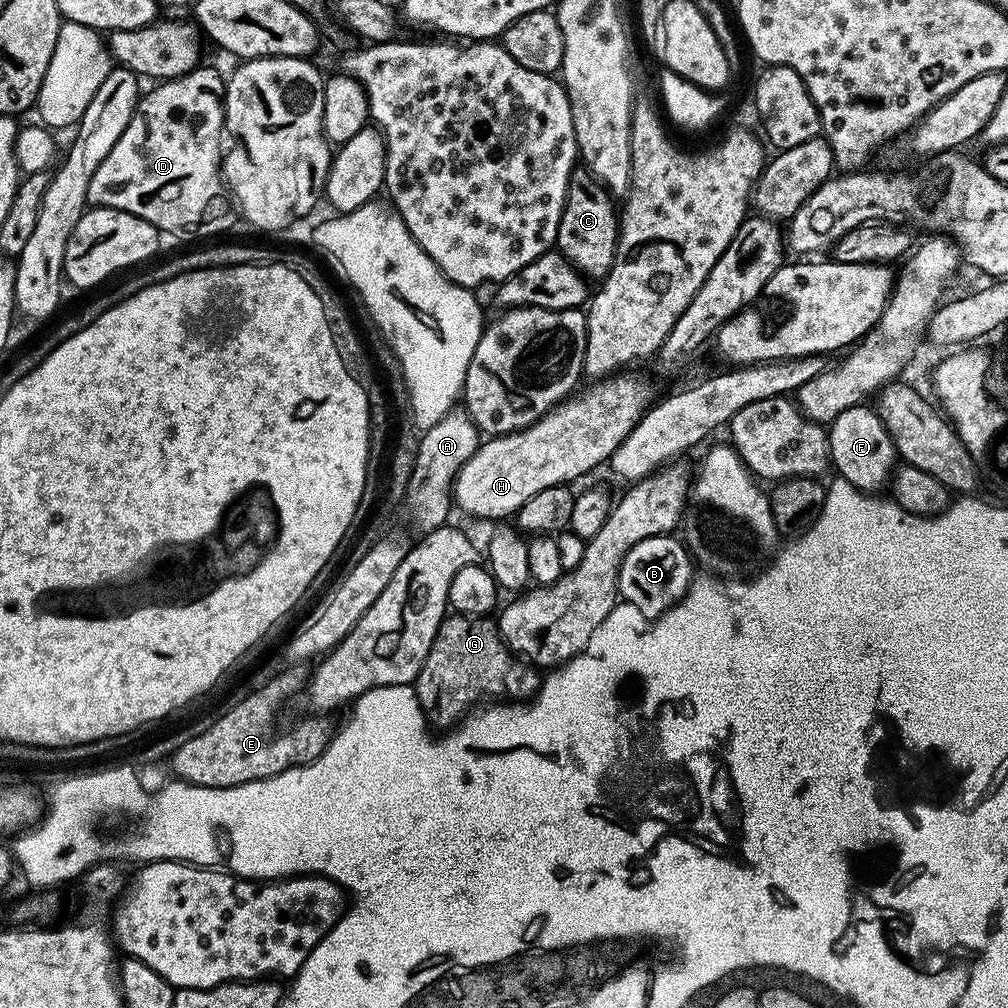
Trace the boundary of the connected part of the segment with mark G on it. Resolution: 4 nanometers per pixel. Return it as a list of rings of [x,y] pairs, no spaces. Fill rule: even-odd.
[[[449,615],[440,620],[434,646],[430,646],[430,654],[426,654],[426,662],[422,662],[422,670],[414,685],[429,725],[436,730],[451,729],[464,719],[469,709],[489,698],[503,698],[508,702],[531,701],[540,688],[541,673],[507,648],[499,627],[488,618]]]

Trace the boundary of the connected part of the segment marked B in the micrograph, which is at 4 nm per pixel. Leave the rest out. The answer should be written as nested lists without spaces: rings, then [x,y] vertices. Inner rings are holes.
[[[675,535],[642,538],[622,558],[618,574],[618,596],[623,603],[638,606],[647,620],[655,620],[670,611],[686,594],[694,579],[694,561],[685,545]]]

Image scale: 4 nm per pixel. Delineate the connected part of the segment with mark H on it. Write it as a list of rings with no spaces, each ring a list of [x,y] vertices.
[[[613,374],[607,378],[597,379],[589,386],[585,392],[577,391],[575,394],[569,395],[568,399],[561,400],[556,407],[551,408],[540,420],[535,420],[528,428],[523,428],[517,432],[511,432],[505,436],[493,436],[485,439],[476,453],[470,458],[470,462],[466,462],[466,466],[462,466],[462,470],[456,476],[456,482],[452,486],[452,495],[454,497],[454,504],[457,509],[461,508],[468,516],[477,516],[480,520],[496,520],[494,522],[504,522],[509,518],[515,517],[527,500],[534,498],[534,494],[538,494],[547,488],[558,488],[567,485],[568,480],[576,480],[579,476],[587,474],[591,468],[596,468],[600,463],[611,461],[614,450],[618,450],[618,446],[630,434],[630,430],[634,430],[634,426],[641,420],[644,413],[648,411],[650,405],[653,403],[654,395],[648,389],[648,384],[640,376],[628,376],[632,374]]]

